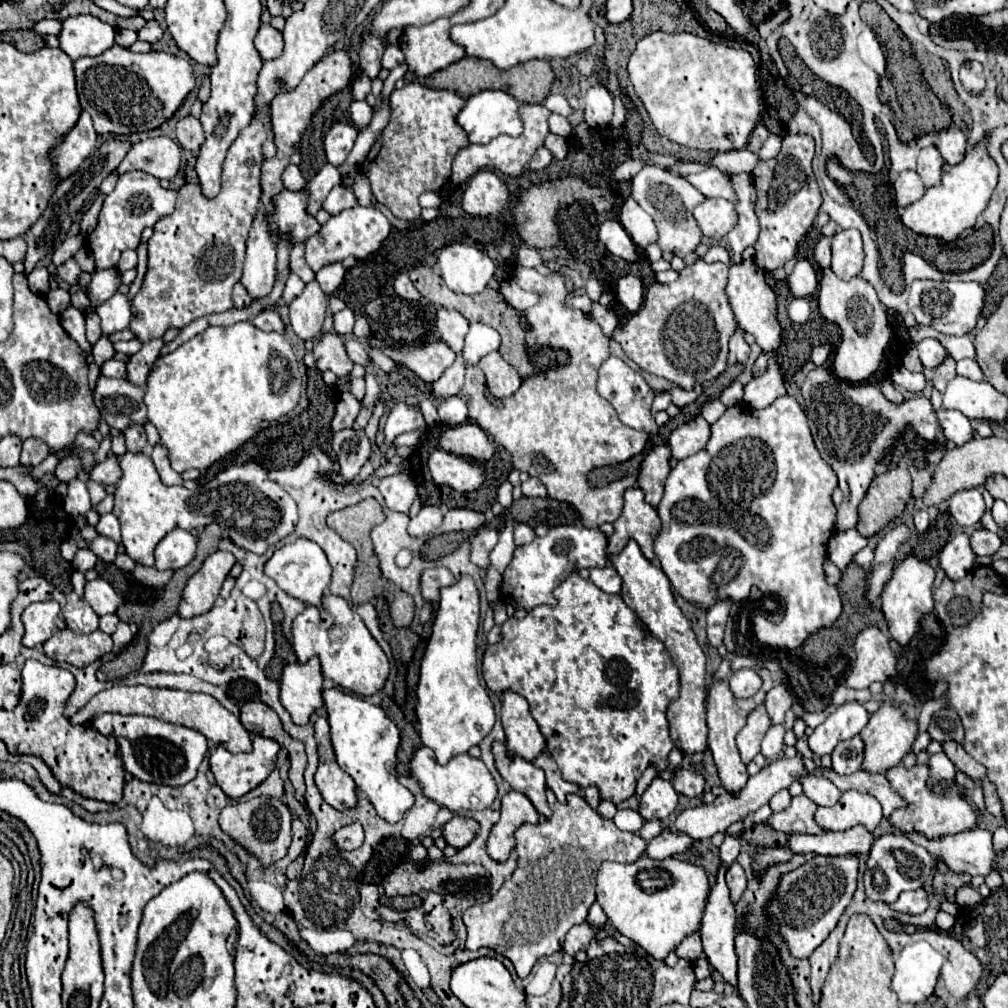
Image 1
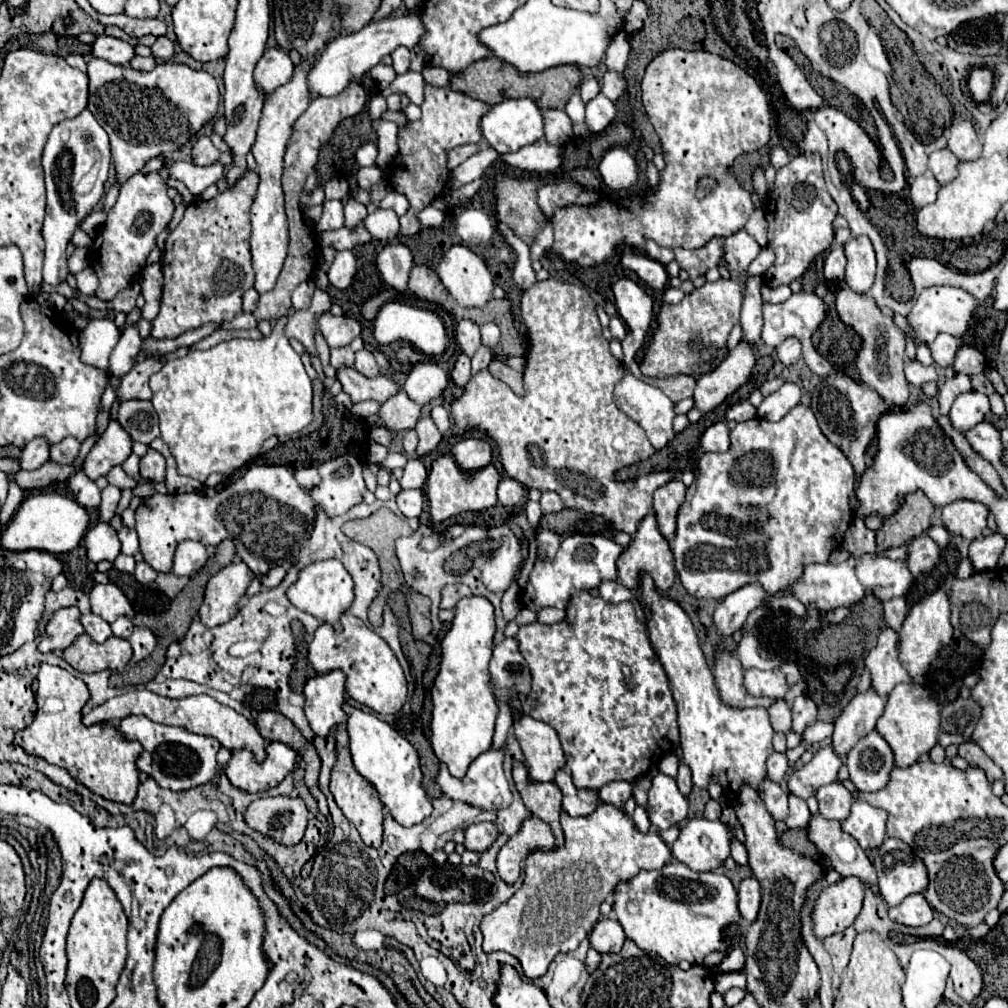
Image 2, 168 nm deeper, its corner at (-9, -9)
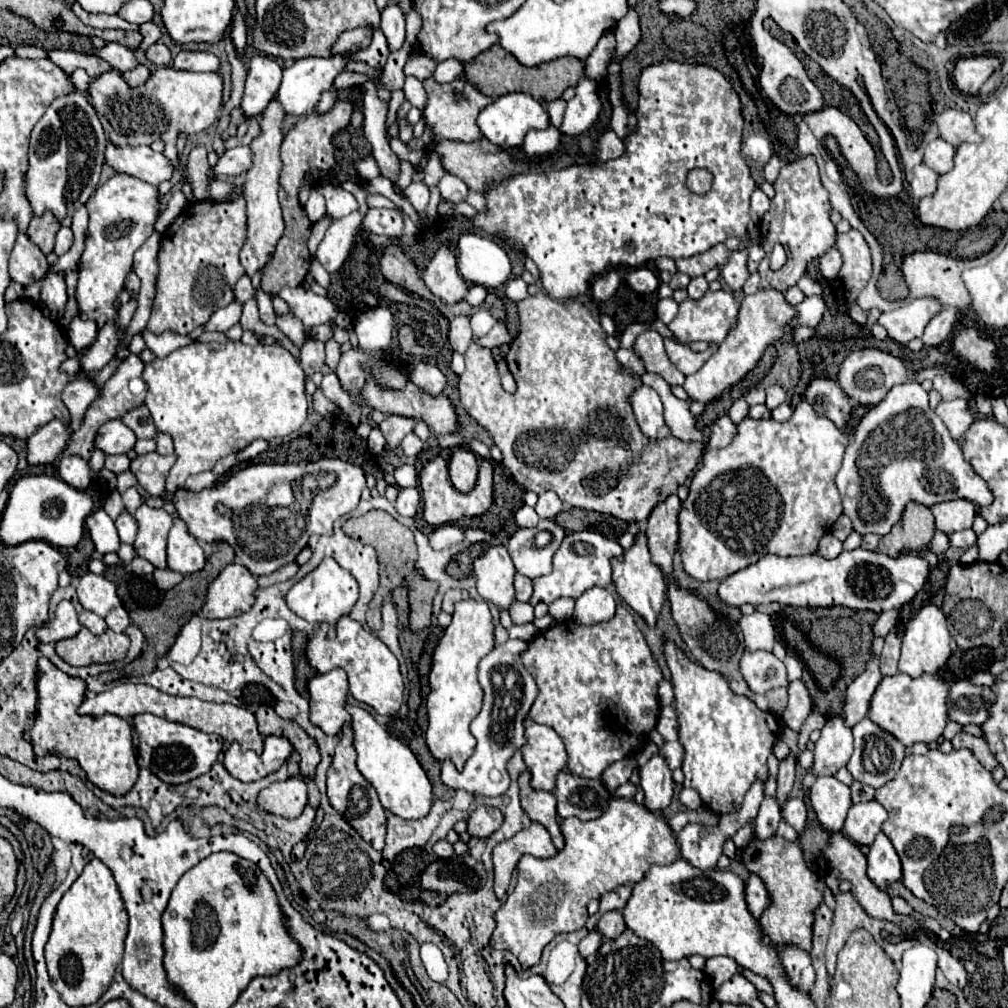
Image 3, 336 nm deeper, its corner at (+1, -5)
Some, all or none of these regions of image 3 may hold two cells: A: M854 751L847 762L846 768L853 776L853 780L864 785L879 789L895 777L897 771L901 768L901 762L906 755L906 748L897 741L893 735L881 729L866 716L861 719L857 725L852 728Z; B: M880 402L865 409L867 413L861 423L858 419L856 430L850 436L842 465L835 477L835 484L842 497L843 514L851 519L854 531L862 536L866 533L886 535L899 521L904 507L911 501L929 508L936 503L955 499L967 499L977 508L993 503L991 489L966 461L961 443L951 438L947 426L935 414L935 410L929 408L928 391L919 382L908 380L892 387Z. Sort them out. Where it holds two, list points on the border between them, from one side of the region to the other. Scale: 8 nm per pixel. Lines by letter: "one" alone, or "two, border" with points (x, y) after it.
A: one
B: one

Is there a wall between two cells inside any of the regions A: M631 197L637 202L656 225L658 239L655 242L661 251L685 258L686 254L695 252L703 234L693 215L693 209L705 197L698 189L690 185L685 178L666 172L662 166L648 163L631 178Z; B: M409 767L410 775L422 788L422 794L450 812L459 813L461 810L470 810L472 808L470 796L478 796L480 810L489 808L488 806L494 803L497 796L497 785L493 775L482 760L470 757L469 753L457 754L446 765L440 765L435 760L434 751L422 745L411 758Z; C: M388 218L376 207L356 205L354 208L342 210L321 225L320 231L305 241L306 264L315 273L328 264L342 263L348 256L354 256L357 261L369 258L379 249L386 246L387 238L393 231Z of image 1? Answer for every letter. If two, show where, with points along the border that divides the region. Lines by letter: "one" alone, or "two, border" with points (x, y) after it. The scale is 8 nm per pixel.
A: one
B: one
C: one

